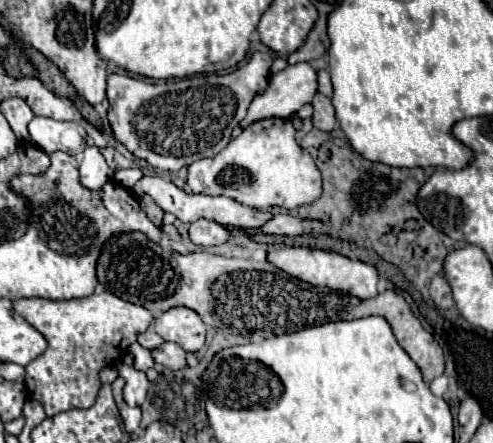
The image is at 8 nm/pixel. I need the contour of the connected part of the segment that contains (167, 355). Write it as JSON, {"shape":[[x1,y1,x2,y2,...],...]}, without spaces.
{"shape":[[162,343,158,349,150,349,150,353,156,363,160,363,172,371,186,367,186,351,180,345]]}

